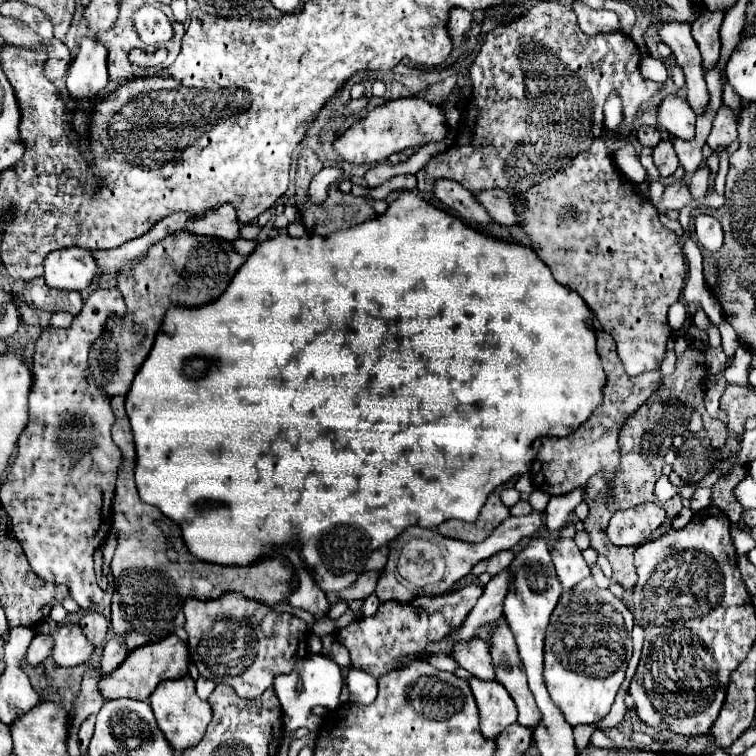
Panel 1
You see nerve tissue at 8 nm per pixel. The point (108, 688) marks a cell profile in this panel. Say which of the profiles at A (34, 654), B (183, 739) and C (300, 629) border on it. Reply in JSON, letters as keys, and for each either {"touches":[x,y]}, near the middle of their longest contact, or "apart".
{"A":"apart","B":{"touches":[166,681]},"C":{"touches":[188,651]}}

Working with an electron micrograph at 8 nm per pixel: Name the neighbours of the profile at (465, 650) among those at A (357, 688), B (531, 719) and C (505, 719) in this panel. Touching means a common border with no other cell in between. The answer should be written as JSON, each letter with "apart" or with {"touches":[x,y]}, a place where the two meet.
{"A":"apart","B":{"touches":[491,659]},"C":{"touches":[482,678]}}

